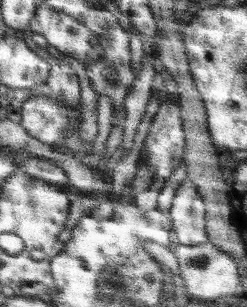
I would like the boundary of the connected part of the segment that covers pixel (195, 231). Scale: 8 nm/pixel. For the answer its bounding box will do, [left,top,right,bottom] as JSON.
[169,178,208,246]

